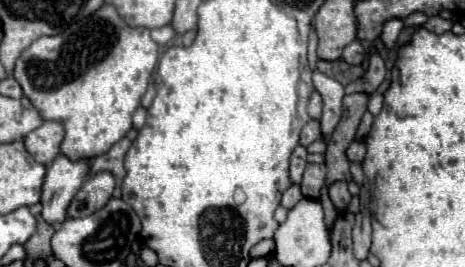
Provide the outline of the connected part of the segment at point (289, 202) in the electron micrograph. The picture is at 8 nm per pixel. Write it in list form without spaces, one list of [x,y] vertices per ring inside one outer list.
[[[292,184],[292,186],[282,194],[282,202],[280,202],[280,204],[282,204],[284,208],[288,208],[288,210],[290,210],[290,208],[294,208],[294,206],[298,204],[298,200],[300,200],[300,198],[302,198],[300,186]]]

